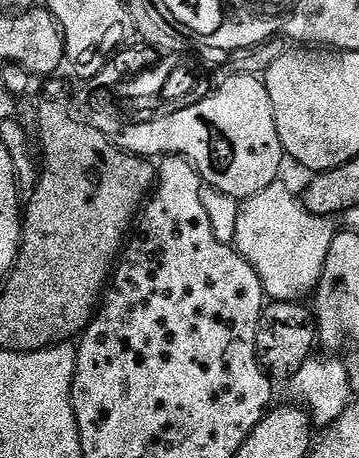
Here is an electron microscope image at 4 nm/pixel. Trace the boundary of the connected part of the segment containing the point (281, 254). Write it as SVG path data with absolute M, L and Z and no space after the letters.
M279 181L268 185L268 189L260 189L260 193L256 193L239 206L233 246L256 269L262 282L263 292L271 300L289 303L295 297L302 297L298 295L309 296L317 287L318 279L322 276L322 266L328 257L328 249L336 237L336 230L334 231L333 225L330 224L333 222L329 218L314 215L306 210L299 196L293 195L284 183Z

